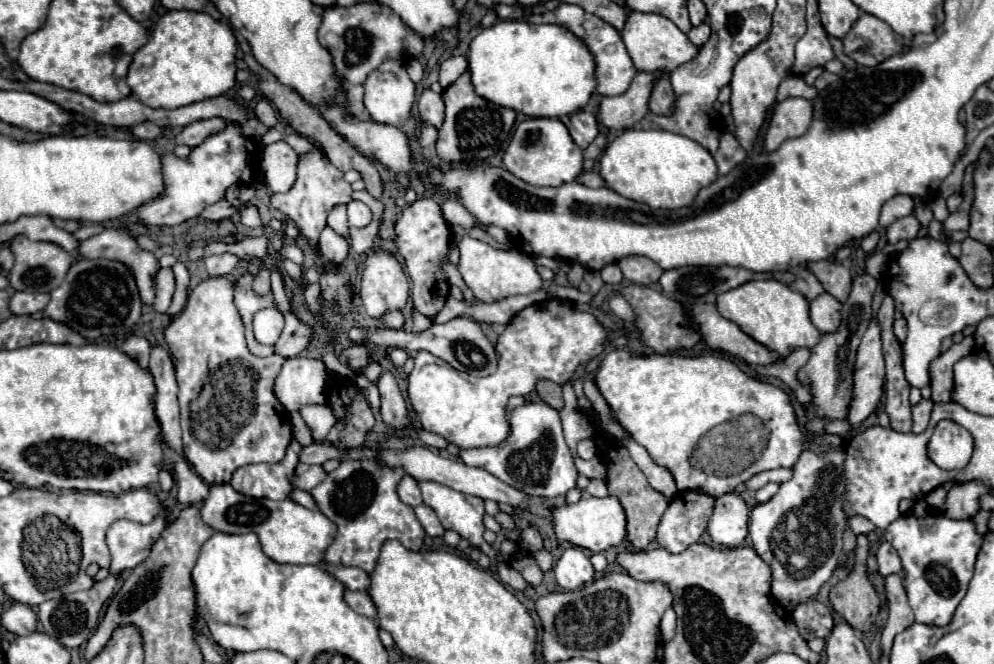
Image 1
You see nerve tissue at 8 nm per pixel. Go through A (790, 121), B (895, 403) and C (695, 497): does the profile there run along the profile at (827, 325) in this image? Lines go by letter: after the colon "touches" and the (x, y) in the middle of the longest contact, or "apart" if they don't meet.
A: apart
B: apart
C: apart

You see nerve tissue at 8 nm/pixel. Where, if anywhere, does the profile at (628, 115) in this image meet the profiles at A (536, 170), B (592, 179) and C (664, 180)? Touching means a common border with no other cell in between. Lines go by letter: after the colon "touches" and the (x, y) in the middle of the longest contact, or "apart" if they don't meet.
A: apart
B: apart
C: touches (625, 129)

